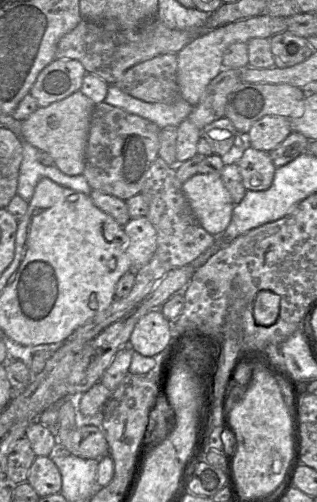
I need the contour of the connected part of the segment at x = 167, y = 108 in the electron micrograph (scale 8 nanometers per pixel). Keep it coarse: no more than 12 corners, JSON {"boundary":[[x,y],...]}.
{"boundary":[[109,85],[104,102],[145,118],[177,128],[194,108],[183,98],[146,102]]}

